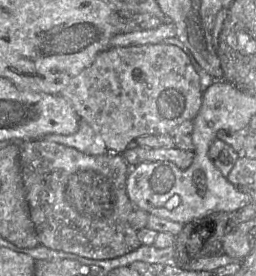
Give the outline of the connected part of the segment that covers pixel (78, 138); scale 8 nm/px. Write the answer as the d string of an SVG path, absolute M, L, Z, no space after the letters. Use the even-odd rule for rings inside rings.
M81 118L75 133L71 135L47 134L39 140L72 147L87 155L103 155L109 152L103 140Z

